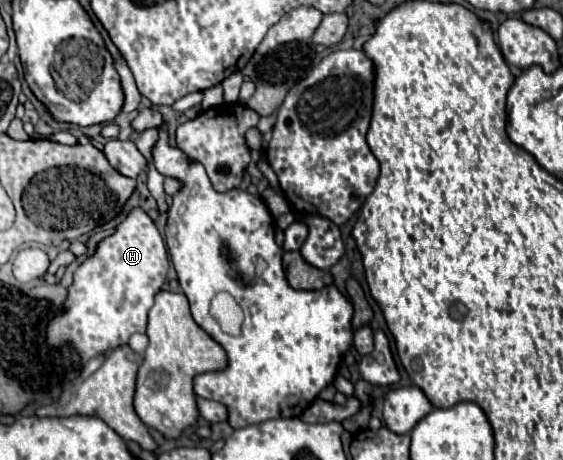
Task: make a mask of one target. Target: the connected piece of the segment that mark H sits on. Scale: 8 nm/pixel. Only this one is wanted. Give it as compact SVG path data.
M141 208L133 210L125 222L119 224L117 232L105 238L97 252L77 268L73 284L69 286L65 312L47 326L49 346L73 344L83 362L87 362L99 352L127 344L131 334L145 332L147 312L167 280L167 270L169 258L159 230Z

